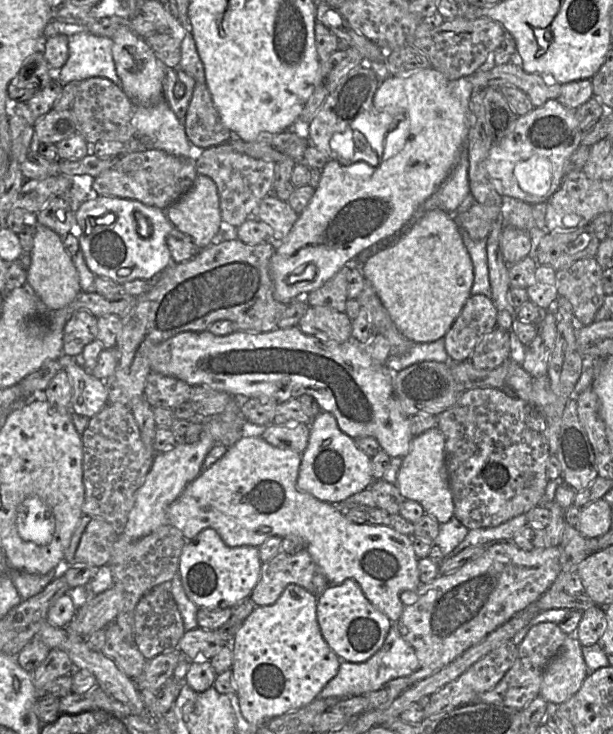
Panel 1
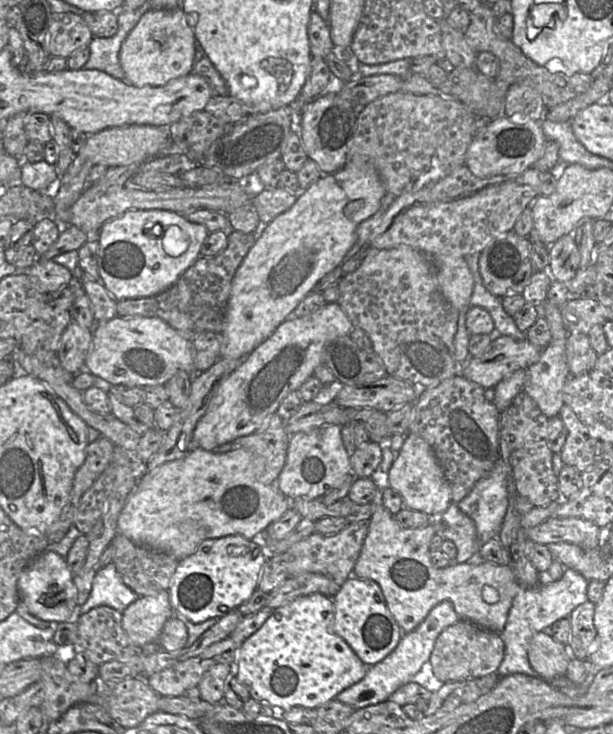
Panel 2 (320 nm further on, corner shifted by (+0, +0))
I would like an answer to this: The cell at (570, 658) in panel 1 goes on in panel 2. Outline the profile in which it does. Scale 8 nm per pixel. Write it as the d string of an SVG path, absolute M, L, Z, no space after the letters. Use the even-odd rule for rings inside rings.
M549 631L536 633L528 645L531 667L545 681L566 675L572 658L568 646L556 641Z

